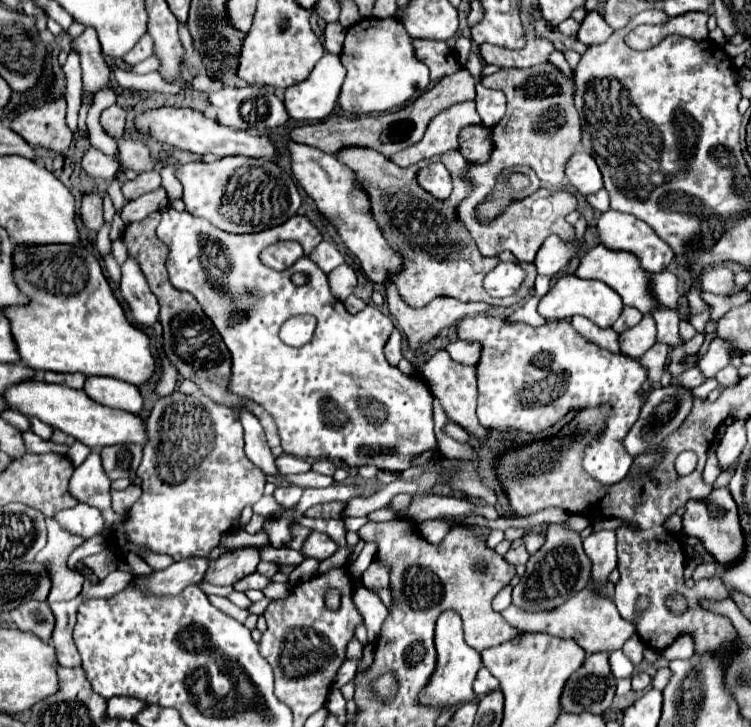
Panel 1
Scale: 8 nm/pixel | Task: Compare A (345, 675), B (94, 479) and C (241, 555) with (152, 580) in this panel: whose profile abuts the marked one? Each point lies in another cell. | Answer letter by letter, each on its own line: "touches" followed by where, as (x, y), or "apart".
A: apart
B: apart
C: touches (206, 570)

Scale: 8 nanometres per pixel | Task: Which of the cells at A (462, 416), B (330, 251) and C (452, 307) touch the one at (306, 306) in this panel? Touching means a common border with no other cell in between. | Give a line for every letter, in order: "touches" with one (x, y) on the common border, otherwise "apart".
A: touches (426, 384)
B: touches (314, 262)
C: touches (392, 317)

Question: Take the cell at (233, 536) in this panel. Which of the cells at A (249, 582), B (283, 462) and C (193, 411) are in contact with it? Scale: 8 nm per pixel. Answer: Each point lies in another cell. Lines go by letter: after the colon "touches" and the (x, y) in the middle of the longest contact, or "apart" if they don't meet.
A: apart
B: apart
C: touches (221, 536)

